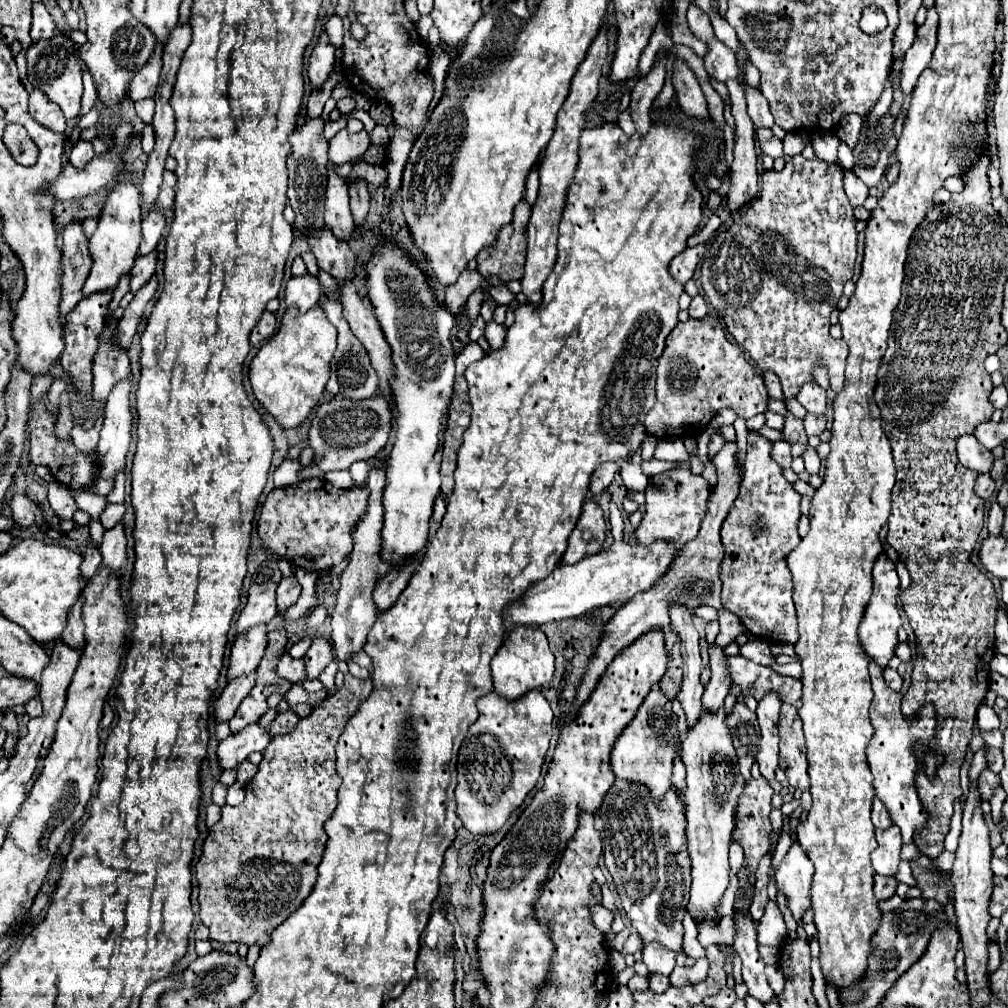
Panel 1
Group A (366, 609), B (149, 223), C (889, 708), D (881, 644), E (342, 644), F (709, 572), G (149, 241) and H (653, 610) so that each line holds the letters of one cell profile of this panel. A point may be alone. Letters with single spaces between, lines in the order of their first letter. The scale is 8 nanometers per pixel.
A E
B G
C
D
F H

